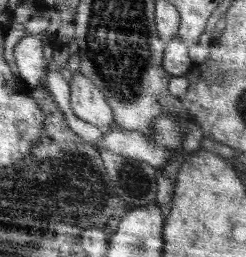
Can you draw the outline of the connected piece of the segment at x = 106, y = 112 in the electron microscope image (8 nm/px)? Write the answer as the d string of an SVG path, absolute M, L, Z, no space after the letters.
M80 71L71 73L72 76L68 81L71 91L71 111L79 119L92 123L103 131L109 130L110 123L114 121L114 111L111 106L89 78L86 78Z

